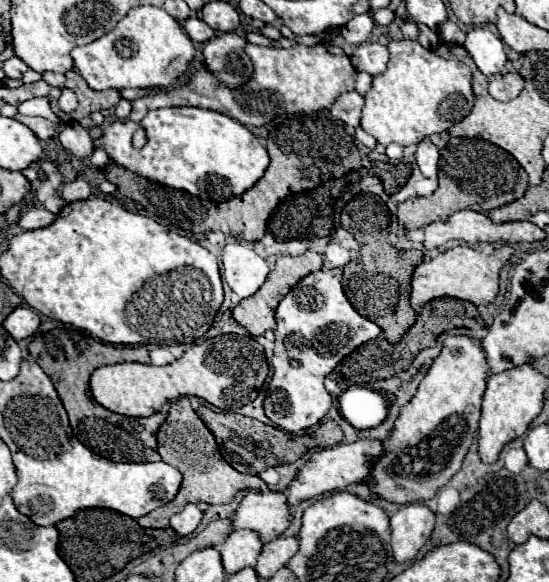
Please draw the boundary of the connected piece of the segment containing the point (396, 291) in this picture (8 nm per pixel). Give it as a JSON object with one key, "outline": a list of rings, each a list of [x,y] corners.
{"outline":[[[375,194],[356,195],[341,212],[341,226],[355,236],[359,242],[359,254],[363,264],[363,274],[359,280],[349,280],[345,286],[345,294],[353,308],[361,312],[361,316],[373,320],[385,332],[389,342],[399,342],[401,336],[415,324],[415,310],[409,306],[411,294],[411,276],[419,262],[423,262],[423,252],[419,250],[397,250],[387,240],[389,236],[389,210],[383,200]]]}

